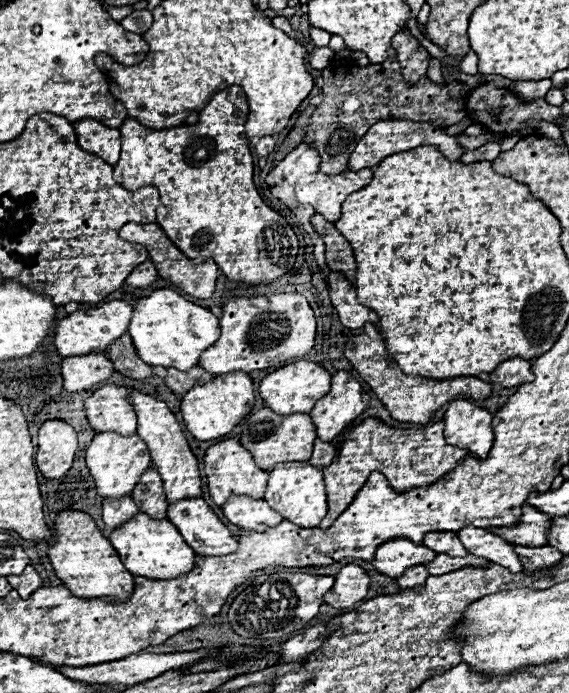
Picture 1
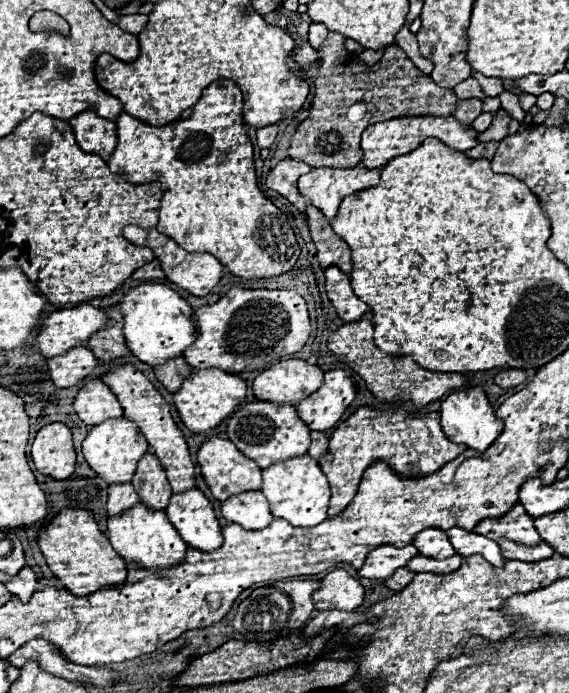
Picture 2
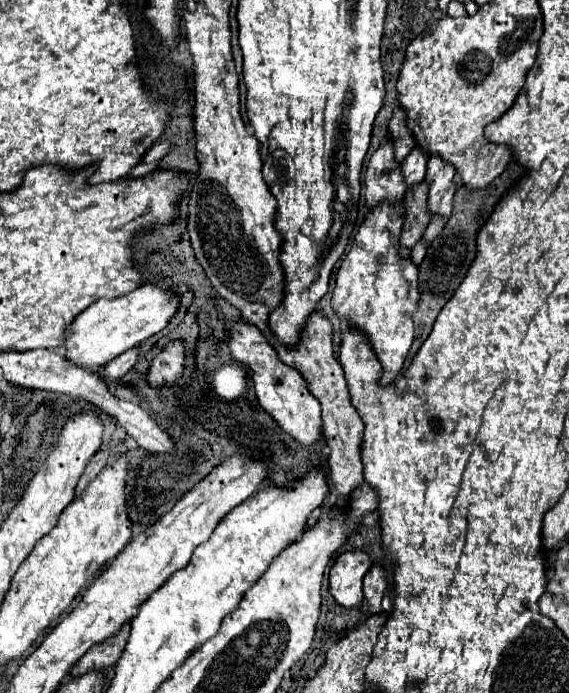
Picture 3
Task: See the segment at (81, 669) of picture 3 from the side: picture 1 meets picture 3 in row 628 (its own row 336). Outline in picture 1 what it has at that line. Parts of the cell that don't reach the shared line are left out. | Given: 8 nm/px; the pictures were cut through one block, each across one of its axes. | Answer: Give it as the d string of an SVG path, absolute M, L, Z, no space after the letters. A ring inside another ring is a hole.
M122 334L120 340L114 340L114 344L110 344L106 348L106 356L114 362L116 370L122 372L124 376L130 376L130 378L138 378L138 380L144 380L148 376L152 376L152 366L144 364L138 356L136 356L136 350L132 346L132 338L128 334Z

